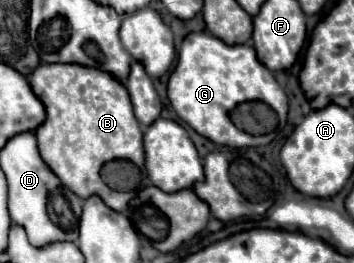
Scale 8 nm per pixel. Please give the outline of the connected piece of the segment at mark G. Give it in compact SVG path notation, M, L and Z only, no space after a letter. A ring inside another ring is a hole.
M191 32L185 36L179 48L177 66L169 76L167 94L177 116L183 122L187 122L197 134L213 140L215 144L231 148L256 148L262 144L267 145L277 136L275 133L267 134L277 128L277 116L282 128L287 123L288 98L279 88L273 74L257 60L253 46L251 44L229 46L209 32ZM249 100L261 100L261 102L249 102ZM245 132L265 134L265 137L252 136Z

